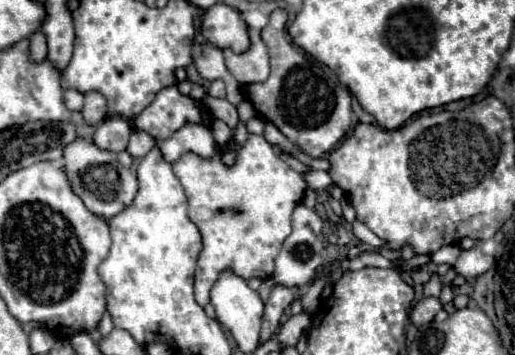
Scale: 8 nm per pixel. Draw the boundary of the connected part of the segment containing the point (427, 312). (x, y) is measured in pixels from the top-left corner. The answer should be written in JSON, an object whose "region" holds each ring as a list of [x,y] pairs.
{"region":[[[424,297],[416,303],[416,307],[410,313],[410,321],[420,327],[420,325],[428,325],[434,321],[434,315],[442,309],[440,301],[436,297]]]}

